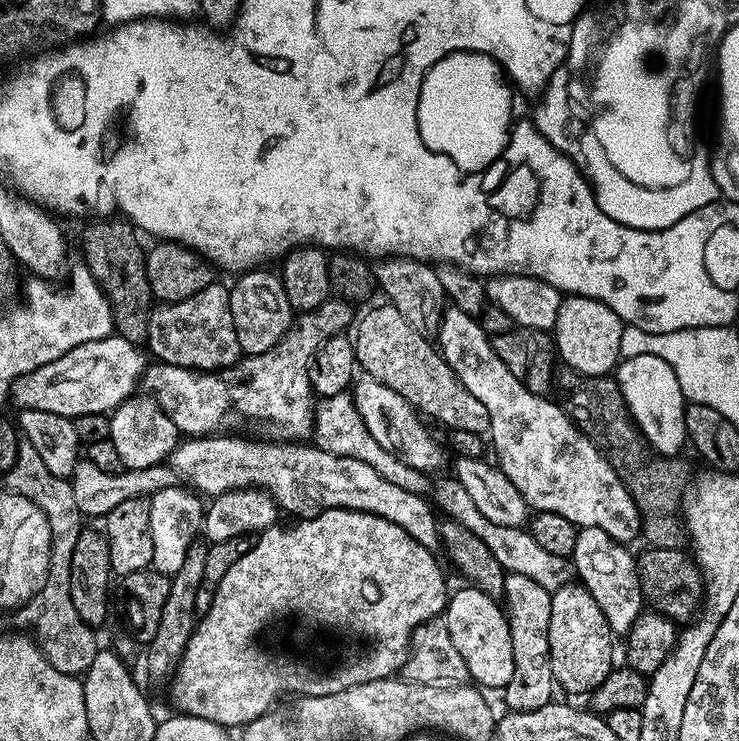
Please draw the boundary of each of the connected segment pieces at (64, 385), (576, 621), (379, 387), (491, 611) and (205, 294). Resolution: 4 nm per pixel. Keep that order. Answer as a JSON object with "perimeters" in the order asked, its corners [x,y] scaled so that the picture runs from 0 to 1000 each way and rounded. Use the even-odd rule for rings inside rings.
{"perimeters":[[[[156,451],[123,459],[20,513],[14,530],[15,544],[22,544],[27,553],[68,553],[68,559],[84,559],[97,567],[150,557],[183,530],[181,521],[188,520],[200,493],[195,480],[196,474],[188,466]]],[[[775,785],[747,800],[744,888],[747,916],[756,927],[759,923],[769,934],[801,935],[829,904],[828,864],[831,856],[815,823],[789,788]]],[[[491,511],[480,514],[474,533],[482,548],[482,557],[490,564],[495,580],[501,580],[501,591],[506,591],[506,596],[535,613],[549,629],[563,632],[567,637],[589,638],[589,632],[595,632],[601,626],[601,610],[590,601],[589,591],[574,579],[575,568],[558,549],[551,534],[528,526],[528,521],[510,513]]],[[[637,791],[627,792],[618,799],[616,795],[606,807],[604,835],[609,861],[614,872],[620,872],[620,883],[625,883],[637,916],[645,918],[645,924],[656,923],[650,924],[656,930],[679,931],[696,910],[696,872],[683,822],[652,796]]],[[[298,381],[279,386],[279,391],[268,391],[268,397],[257,397],[257,402],[246,402],[240,410],[212,409],[200,426],[200,456],[198,470],[207,475],[212,487],[257,497],[261,502],[296,502],[326,484],[322,467],[322,451],[317,451],[317,424],[311,424],[311,393],[302,389]]]]}

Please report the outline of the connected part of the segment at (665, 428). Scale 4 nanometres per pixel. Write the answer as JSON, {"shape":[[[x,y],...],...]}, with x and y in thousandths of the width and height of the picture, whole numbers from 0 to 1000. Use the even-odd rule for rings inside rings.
{"shape":[[[863,478],[863,483],[838,487],[831,511],[839,517],[842,537],[855,560],[855,568],[877,601],[886,605],[894,615],[916,614],[922,609],[919,605],[928,599],[928,537],[907,493],[896,489],[896,483],[885,483],[885,478]]]}

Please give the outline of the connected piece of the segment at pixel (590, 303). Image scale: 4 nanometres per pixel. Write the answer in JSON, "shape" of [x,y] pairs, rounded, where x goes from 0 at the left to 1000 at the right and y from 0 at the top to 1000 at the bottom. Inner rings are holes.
{"shape":[[[765,398],[758,406],[750,444],[750,463],[759,487],[788,507],[821,507],[840,484],[843,432],[812,405],[792,399]]]}

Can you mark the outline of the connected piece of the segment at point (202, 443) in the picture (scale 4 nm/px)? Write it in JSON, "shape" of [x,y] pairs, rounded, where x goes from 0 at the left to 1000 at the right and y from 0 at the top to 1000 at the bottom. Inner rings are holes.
{"shape":[[[303,587],[245,592],[225,622],[240,644],[272,671],[299,669],[323,659],[355,659],[395,699],[429,696],[440,686],[499,691],[533,704],[533,710],[544,710],[544,715],[549,715],[555,726],[571,731],[571,737],[586,742],[597,738],[586,682],[574,669],[544,661],[544,656],[533,656],[533,650],[522,650],[506,629],[495,629],[495,623],[484,618],[447,613],[426,602],[414,605],[417,602],[409,596],[367,599],[363,594],[327,594]]]}

